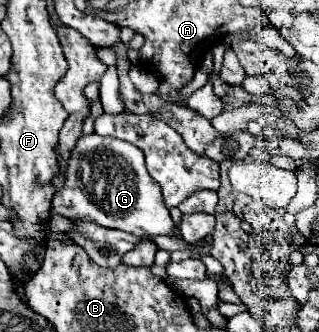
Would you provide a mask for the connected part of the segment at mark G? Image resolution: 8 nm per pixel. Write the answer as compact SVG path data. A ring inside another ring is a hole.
M96 133L82 135L70 151L64 187L56 191L52 209L68 219L90 217L102 227L120 229L136 237L176 235L176 225L164 205L162 189L148 175L142 161L142 151L122 139L102 137Z

